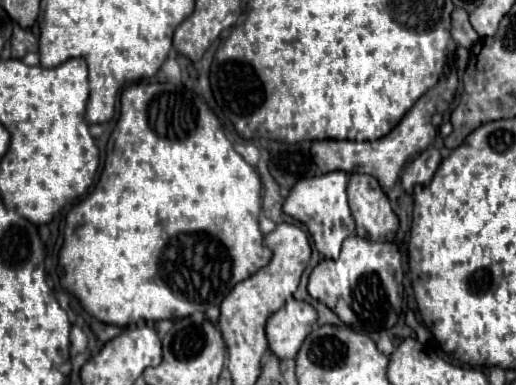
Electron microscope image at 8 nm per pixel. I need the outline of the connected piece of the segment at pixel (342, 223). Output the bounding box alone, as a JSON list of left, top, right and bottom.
[282,171,356,259]

